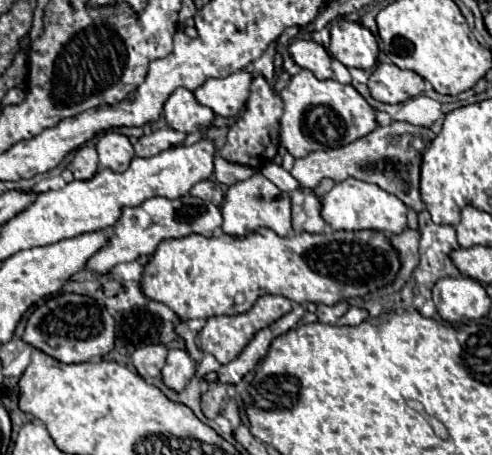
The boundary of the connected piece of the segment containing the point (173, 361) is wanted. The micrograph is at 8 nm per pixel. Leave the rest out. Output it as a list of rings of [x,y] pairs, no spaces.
[[[180,349],[168,351],[168,359],[166,359],[166,365],[162,369],[164,385],[168,385],[176,393],[180,393],[190,383],[194,373],[196,373],[194,361],[190,359],[190,355],[186,351],[180,351]]]

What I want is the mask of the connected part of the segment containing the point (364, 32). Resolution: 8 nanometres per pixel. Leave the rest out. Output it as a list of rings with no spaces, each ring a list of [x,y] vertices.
[[[338,19],[330,27],[330,53],[346,67],[372,69],[379,54],[374,35],[360,23]]]

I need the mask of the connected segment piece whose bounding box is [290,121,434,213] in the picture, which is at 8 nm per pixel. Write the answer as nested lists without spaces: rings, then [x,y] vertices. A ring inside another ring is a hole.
[[[392,121],[390,125],[378,125],[366,137],[358,141],[328,149],[328,151],[314,151],[304,159],[296,159],[294,169],[290,171],[292,177],[302,187],[316,187],[318,181],[330,177],[334,183],[346,181],[346,177],[354,177],[358,181],[374,183],[380,189],[396,195],[406,207],[414,211],[422,211],[426,205],[420,199],[420,167],[422,167],[422,151],[424,151],[424,137],[434,137],[434,131],[420,125],[410,125],[408,121]]]

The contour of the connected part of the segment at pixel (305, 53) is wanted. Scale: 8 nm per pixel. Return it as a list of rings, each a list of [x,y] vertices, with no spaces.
[[[296,39],[288,45],[288,53],[302,67],[314,73],[316,79],[332,79],[328,51],[310,39]]]

